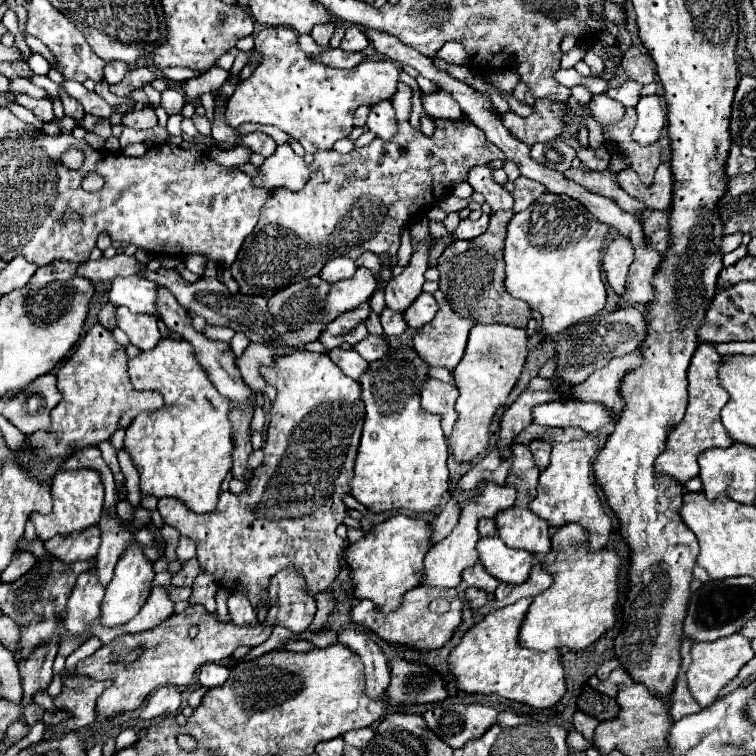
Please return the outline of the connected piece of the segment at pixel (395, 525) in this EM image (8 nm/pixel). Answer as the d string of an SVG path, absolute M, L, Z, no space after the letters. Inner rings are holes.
M397 514L369 530L359 542L351 544L345 560L351 566L355 598L369 598L381 612L395 612L403 602L403 594L423 582L423 558L431 546L431 536L433 528L429 522Z

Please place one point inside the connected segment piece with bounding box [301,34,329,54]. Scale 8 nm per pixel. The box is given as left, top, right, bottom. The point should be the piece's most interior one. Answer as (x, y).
(309, 45)

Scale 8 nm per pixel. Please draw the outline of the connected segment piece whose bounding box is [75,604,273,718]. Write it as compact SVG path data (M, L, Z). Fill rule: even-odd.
M193 604L185 612L169 616L165 622L161 622L159 626L151 630L115 638L111 644L105 644L95 652L95 662L93 662L93 656L89 656L81 660L75 670L77 674L87 674L95 680L107 680L107 678L113 680L113 684L97 700L99 714L109 718L119 712L135 710L159 686L165 686L165 684L187 686L193 680L197 668L201 668L207 662L221 662L229 658L237 646L253 648L263 644L269 638L271 630L273 630L273 624L267 624L267 622L257 622L257 626L253 624L237 626L233 620L221 622L217 612L207 612L201 604ZM133 646L145 648L139 660L131 664L109 660L111 650L127 652L127 648L133 648Z

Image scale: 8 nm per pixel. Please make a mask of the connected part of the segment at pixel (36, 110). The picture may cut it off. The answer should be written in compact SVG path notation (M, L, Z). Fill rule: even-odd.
M19 94L19 96L15 96L15 102L21 104L21 106L25 106L27 110L31 110L43 122L49 122L49 120L55 118L51 98L31 98L27 94Z

